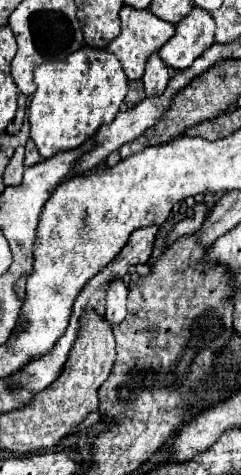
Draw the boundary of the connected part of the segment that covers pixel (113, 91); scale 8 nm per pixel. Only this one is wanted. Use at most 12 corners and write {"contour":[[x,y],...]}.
{"contour":[[82,46],[34,70],[30,136],[74,150],[128,94],[118,58]]}

